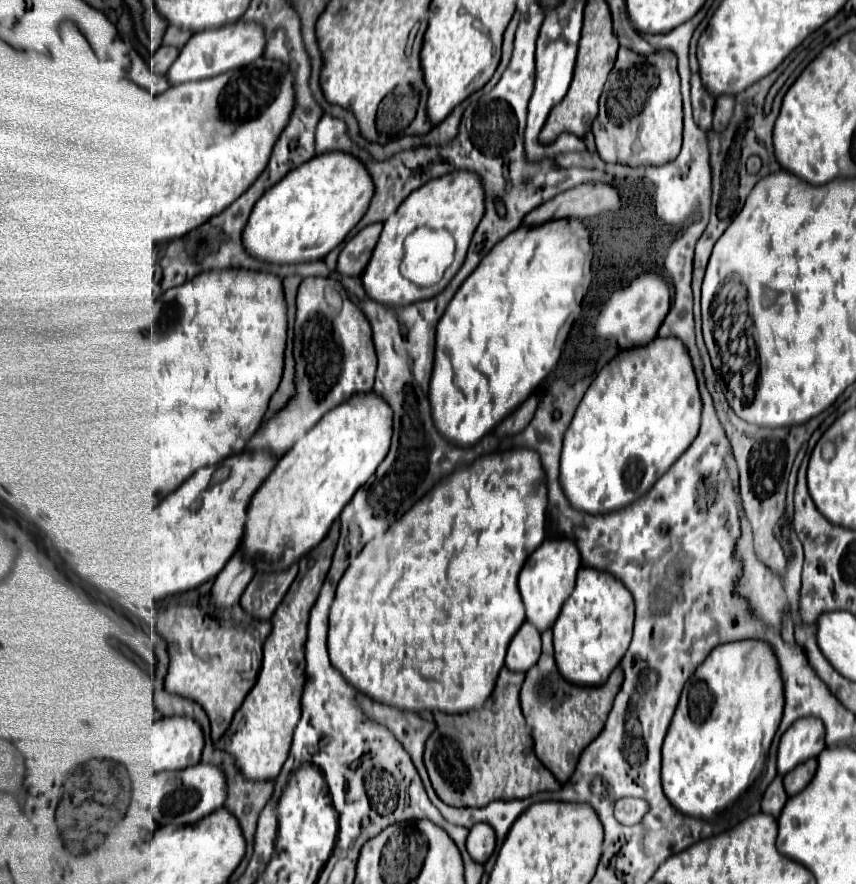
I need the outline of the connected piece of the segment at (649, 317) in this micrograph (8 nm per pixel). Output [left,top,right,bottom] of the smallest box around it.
[596,274,670,348]

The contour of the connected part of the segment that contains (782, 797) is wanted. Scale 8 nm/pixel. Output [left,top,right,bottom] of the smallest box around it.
[762,776,788,818]

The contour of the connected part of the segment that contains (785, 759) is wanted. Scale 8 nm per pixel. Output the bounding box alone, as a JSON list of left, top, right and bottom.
[778,718,824,776]

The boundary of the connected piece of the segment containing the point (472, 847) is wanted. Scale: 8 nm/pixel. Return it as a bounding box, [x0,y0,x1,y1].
[466,822,496,864]

